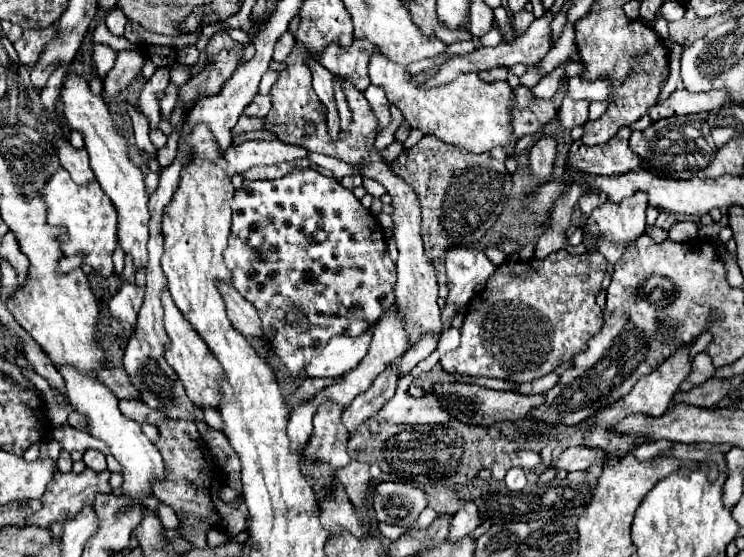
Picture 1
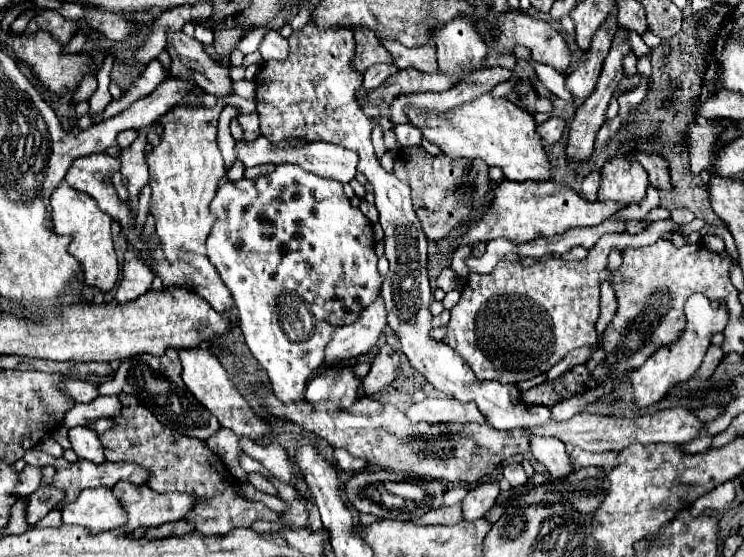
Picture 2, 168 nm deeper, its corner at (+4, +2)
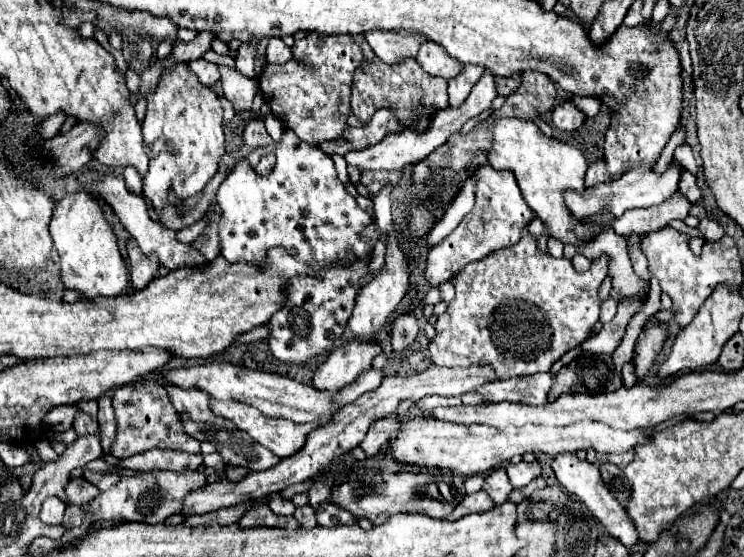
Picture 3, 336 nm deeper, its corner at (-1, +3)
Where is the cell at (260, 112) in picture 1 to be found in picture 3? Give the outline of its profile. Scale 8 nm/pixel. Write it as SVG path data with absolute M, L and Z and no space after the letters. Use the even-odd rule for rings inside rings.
M252 121L250 125L246 125L244 133L242 133L242 139L244 139L244 145L250 147L250 149L266 147L266 145L272 143L272 137L268 135L268 131L266 131L262 121Z

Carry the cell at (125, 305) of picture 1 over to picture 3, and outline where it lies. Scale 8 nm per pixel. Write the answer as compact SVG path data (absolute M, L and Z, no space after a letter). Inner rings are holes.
M132 237L126 241L126 251L128 251L128 263L130 263L130 281L134 289L140 291L156 277L158 259L152 255L144 255Z

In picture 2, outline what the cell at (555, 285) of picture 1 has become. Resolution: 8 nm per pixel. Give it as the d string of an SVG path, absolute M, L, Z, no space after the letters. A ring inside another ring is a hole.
M673 220L651 222L639 234L605 234L589 250L589 256L579 262L565 262L561 258L549 258L545 262L535 262L523 266L521 262L499 262L491 274L469 274L467 284L461 292L459 304L451 310L451 320L447 324L447 336L443 338L475 372L481 380L497 380L501 384L517 384L521 380L535 378L559 360L563 360L571 350L581 346L595 346L599 336L595 332L595 322L599 318L599 272L607 266L607 256L613 246L645 246L657 242L667 232L681 232L681 224Z

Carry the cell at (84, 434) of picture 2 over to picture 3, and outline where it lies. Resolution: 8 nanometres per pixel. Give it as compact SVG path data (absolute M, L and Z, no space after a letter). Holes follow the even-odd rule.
M78 413L78 417L74 417L74 429L76 433L82 437L82 435L98 435L100 433L100 427L98 427L98 421L94 417L90 417L88 413Z

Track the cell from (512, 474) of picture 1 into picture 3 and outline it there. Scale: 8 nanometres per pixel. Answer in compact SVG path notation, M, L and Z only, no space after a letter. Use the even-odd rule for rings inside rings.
M520 461L516 465L508 465L508 479L512 483L512 487L524 487L528 485L532 479L540 477L542 473L542 467L538 461L532 461L532 463L526 463L526 461Z

